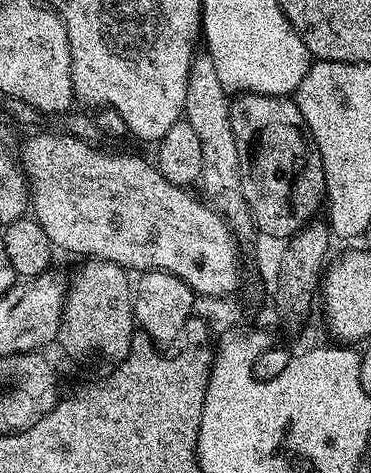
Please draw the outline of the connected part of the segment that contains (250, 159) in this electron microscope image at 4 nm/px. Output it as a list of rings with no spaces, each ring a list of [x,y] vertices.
[[[243,92],[236,98],[239,99],[231,102],[231,123],[233,136],[237,140],[237,156],[241,160],[241,192],[245,192],[245,204],[249,204],[255,229],[260,235],[268,234],[263,235],[268,239],[292,238],[318,215],[315,214],[318,210],[320,213],[324,205],[327,185],[321,152],[311,138],[309,128],[305,124],[305,116],[301,116],[301,108],[295,103],[294,97]]]

